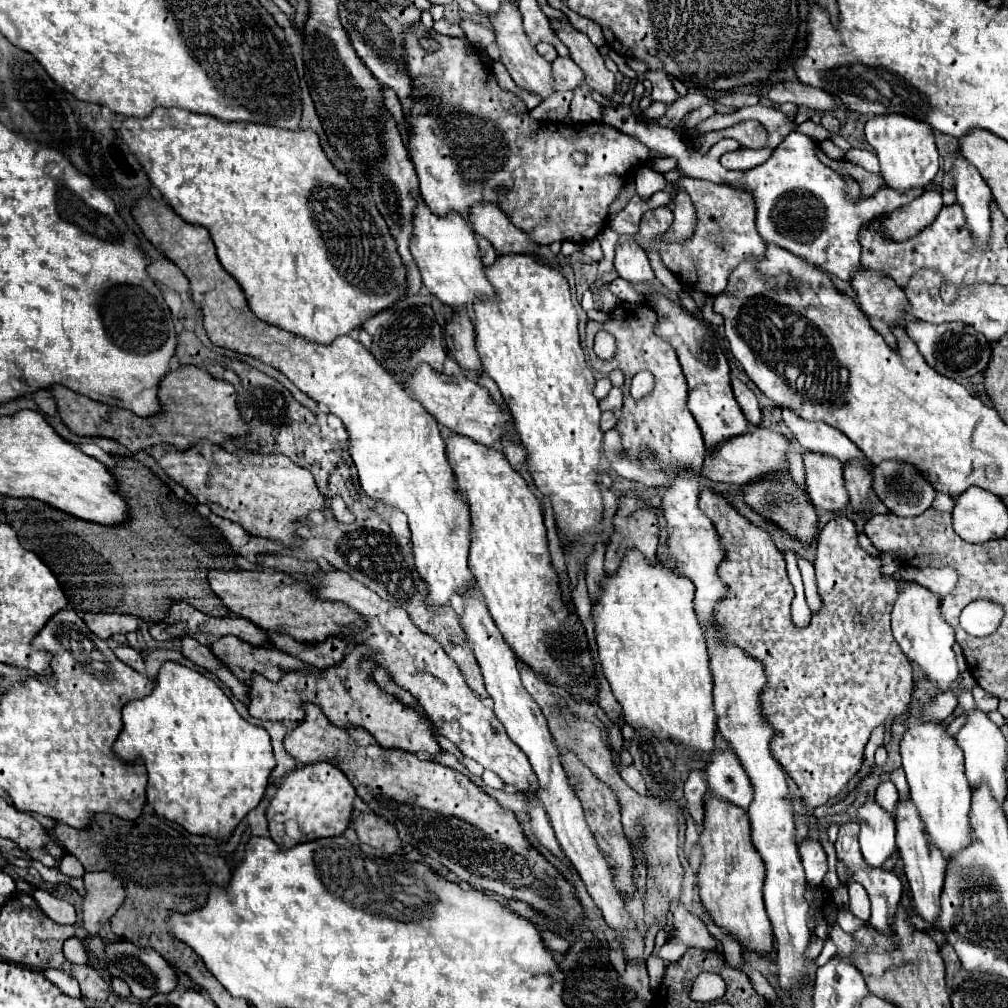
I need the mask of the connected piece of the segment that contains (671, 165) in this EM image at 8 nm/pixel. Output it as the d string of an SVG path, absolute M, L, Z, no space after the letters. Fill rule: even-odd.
M658 158L652 160L652 168L662 174L674 170L677 167L677 161L674 158Z

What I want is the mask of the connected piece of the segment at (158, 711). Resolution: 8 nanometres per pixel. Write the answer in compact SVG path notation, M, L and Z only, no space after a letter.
M166 663L160 673L158 673L158 679L156 679L156 689L152 691L152 695L140 699L140 701L131 701L127 703L122 709L123 716L123 729L120 733L120 739L114 743L114 753L118 757L122 757L126 763L132 763L136 761L138 757L144 759L144 767L148 771L148 787L146 787L146 795L148 795L148 805L154 807L154 811L170 821L176 821L178 825L182 825L188 833L192 835L208 835L208 837L214 837L216 841L228 841L228 837L232 835L232 831L236 829L236 825L262 801L264 797L264 791L268 787L268 777L272 773L272 769L276 767L276 761L274 761L274 755L272 755L272 743L270 743L270 735L262 729L262 727L256 727L252 723L248 723L246 719L242 719L238 715L238 711L234 709L234 705L230 703L230 699L222 693L222 689L208 677L184 667L184 665L178 665L178 663Z

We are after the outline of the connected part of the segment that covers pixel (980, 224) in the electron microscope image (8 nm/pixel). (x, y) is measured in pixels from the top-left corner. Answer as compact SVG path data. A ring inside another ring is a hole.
M962 155L954 159L954 181L956 181L956 195L958 203L962 203L970 233L980 241L986 243L990 235L990 201L992 191L978 173Z

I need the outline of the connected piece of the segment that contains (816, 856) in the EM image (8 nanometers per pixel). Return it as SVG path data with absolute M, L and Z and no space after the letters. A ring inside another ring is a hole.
M806 839L798 845L798 853L802 857L802 865L806 871L806 879L810 885L820 885L824 875L828 873L828 861L822 845L816 839Z

